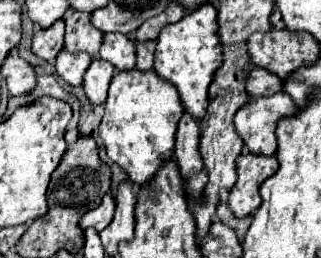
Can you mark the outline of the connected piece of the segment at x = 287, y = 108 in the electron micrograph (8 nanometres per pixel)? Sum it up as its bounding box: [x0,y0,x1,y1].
[234,92,296,156]

